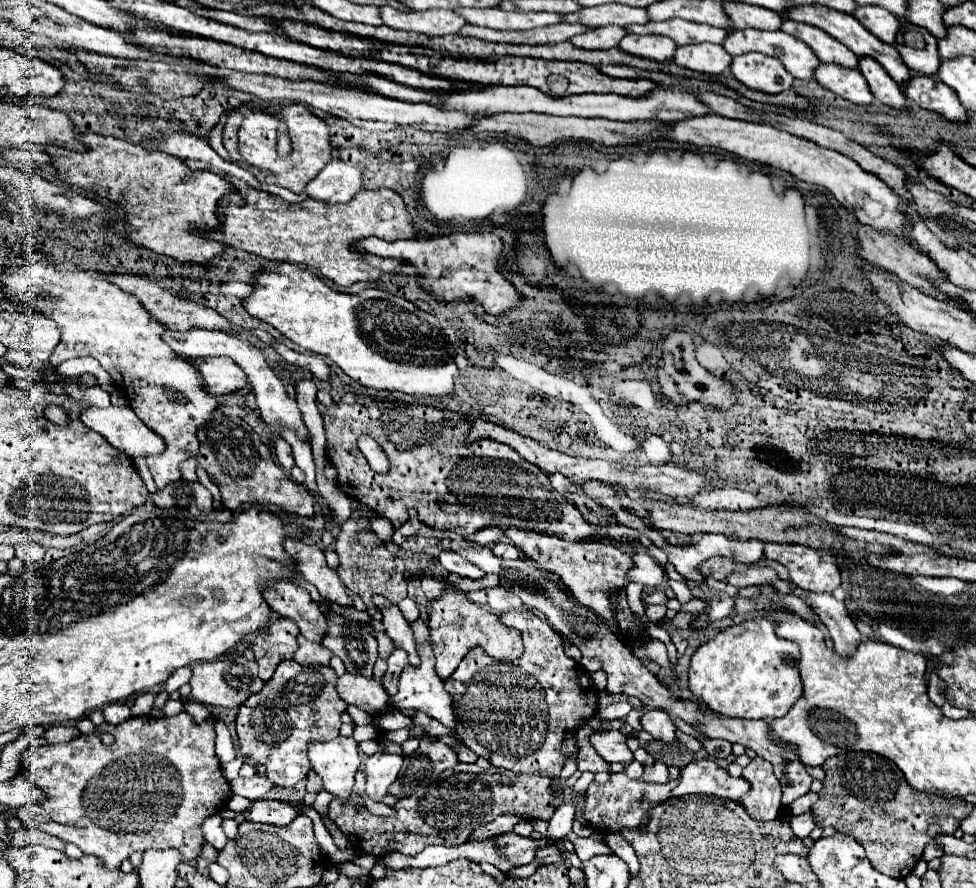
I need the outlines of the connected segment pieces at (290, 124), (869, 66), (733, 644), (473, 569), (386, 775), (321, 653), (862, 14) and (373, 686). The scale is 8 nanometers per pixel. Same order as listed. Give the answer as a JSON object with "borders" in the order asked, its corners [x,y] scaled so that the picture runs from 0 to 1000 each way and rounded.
{"borders":[[[[299,117],[299,119],[295,119],[293,144],[295,144],[295,151],[299,155],[299,176],[293,182],[291,180],[281,180],[283,185],[279,189],[279,194],[281,194],[279,205],[307,218],[307,216],[311,216],[314,207],[318,203],[322,203],[322,198],[326,198],[326,194],[340,180],[338,142],[330,133],[316,126],[309,117]]],[[[891,63],[879,65],[879,79],[887,88],[893,106],[904,117],[914,119],[914,122],[920,122],[920,124],[928,124],[930,122],[930,113],[924,106],[922,97],[912,88],[912,83],[895,65],[891,65]]],[[[762,698],[740,709],[711,734],[705,755],[705,777],[711,786],[719,786],[730,802],[744,809],[781,809],[787,813],[801,809],[822,784],[818,755],[803,748],[803,739],[816,741],[816,727],[795,718],[791,698]]],[[[453,622],[451,626],[449,626],[449,633],[453,635],[453,640],[457,640],[459,644],[465,644],[465,646],[469,646],[469,649],[475,649],[475,651],[494,651],[496,646],[494,646],[494,642],[488,637],[488,635],[484,635],[484,633],[480,633],[477,628],[473,628],[473,626],[469,626],[467,622]]],[[[383,849],[375,856],[375,894],[383,903],[391,903],[398,894],[400,883],[408,876],[412,865],[412,851],[406,849]]],[[[305,716],[305,732],[301,736],[301,743],[307,748],[336,748],[340,741],[340,734],[332,730],[328,723],[318,723],[311,716]]],[[[879,7],[875,11],[875,20],[904,47],[916,50],[922,23],[914,14],[908,14],[906,9],[900,7]]],[[[352,757],[346,764],[344,777],[355,793],[363,793],[377,804],[389,804],[398,797],[398,779],[391,775],[391,768],[383,761],[371,761]]]]}

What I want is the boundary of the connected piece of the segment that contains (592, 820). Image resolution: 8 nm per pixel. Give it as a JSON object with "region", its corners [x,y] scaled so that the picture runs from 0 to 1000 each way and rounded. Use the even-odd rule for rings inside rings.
{"region":[[[639,869],[627,872],[625,878],[617,885],[607,881],[598,896],[598,923],[607,935],[613,937],[637,937],[641,932],[658,932],[664,928],[666,910],[674,908],[676,903],[686,899],[686,890],[695,883],[695,878],[689,878],[684,883],[664,883],[664,892],[656,890],[658,885],[650,885],[650,878],[645,878]]]}

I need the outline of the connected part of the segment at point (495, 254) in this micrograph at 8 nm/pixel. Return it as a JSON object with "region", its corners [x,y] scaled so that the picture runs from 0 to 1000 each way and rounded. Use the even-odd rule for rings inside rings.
{"region":[[[467,261],[461,266],[447,266],[447,268],[430,268],[430,270],[406,270],[395,273],[389,268],[375,268],[363,277],[369,284],[381,284],[385,288],[398,288],[416,293],[428,302],[428,309],[436,315],[432,322],[441,327],[449,338],[463,340],[473,338],[477,333],[490,338],[500,354],[516,354],[529,342],[537,338],[537,333],[529,327],[525,318],[516,313],[510,304],[510,291],[516,282],[516,273],[504,261]]]}

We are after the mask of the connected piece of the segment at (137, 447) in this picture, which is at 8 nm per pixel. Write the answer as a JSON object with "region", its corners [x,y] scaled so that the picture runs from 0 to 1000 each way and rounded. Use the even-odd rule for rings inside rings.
{"region":[[[84,453],[82,473],[131,514],[152,514],[168,507],[168,495],[158,489],[133,459],[100,459]]]}

